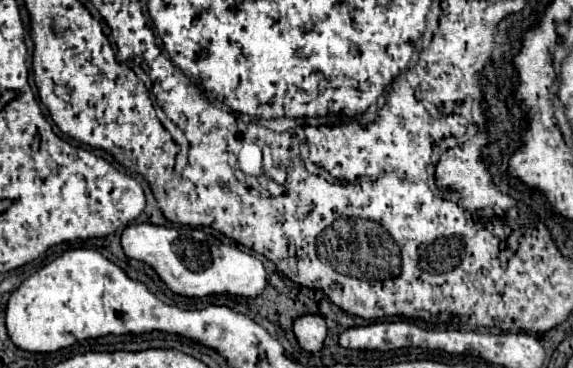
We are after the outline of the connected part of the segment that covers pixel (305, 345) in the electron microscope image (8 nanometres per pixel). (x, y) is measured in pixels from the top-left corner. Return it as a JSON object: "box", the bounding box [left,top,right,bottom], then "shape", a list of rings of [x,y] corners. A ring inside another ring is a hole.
{"box":[294,315,326,351],"shape":[[[304,315],[294,321],[294,335],[304,351],[320,351],[326,339],[326,323],[320,315]]]}

